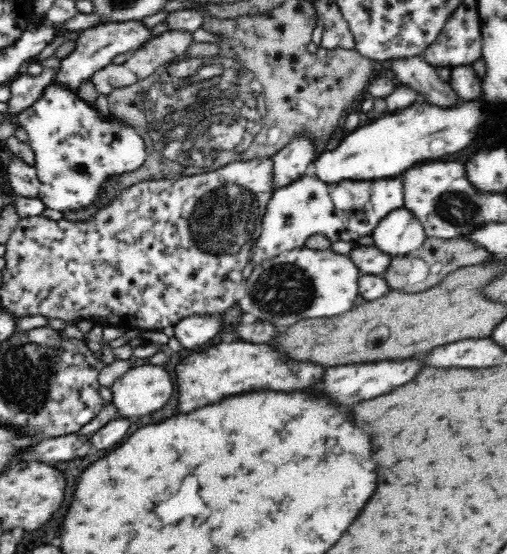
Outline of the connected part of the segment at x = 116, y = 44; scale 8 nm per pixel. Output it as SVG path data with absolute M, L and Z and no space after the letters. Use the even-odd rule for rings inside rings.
M128 20L117 23L104 23L82 30L75 42L74 50L61 59L61 67L56 73L55 80L61 82L68 90L76 92L78 86L84 80L91 78L94 72L112 64L112 58L118 56L118 54L129 54L152 39L151 29L142 21Z

